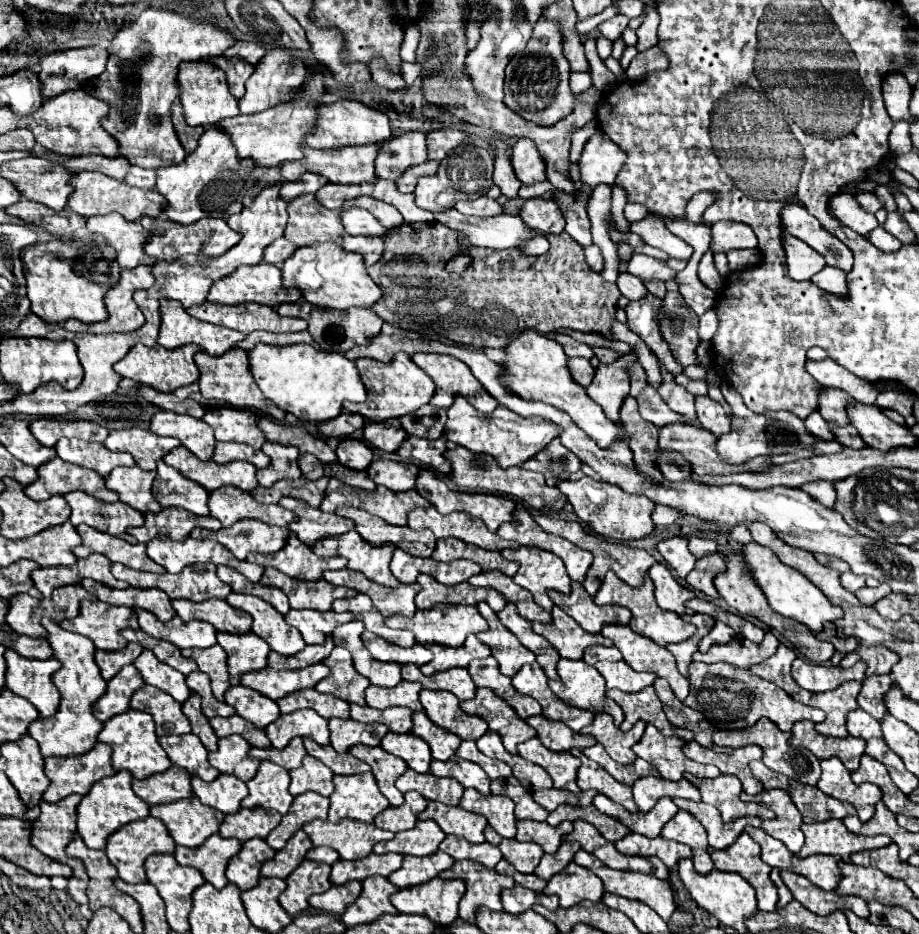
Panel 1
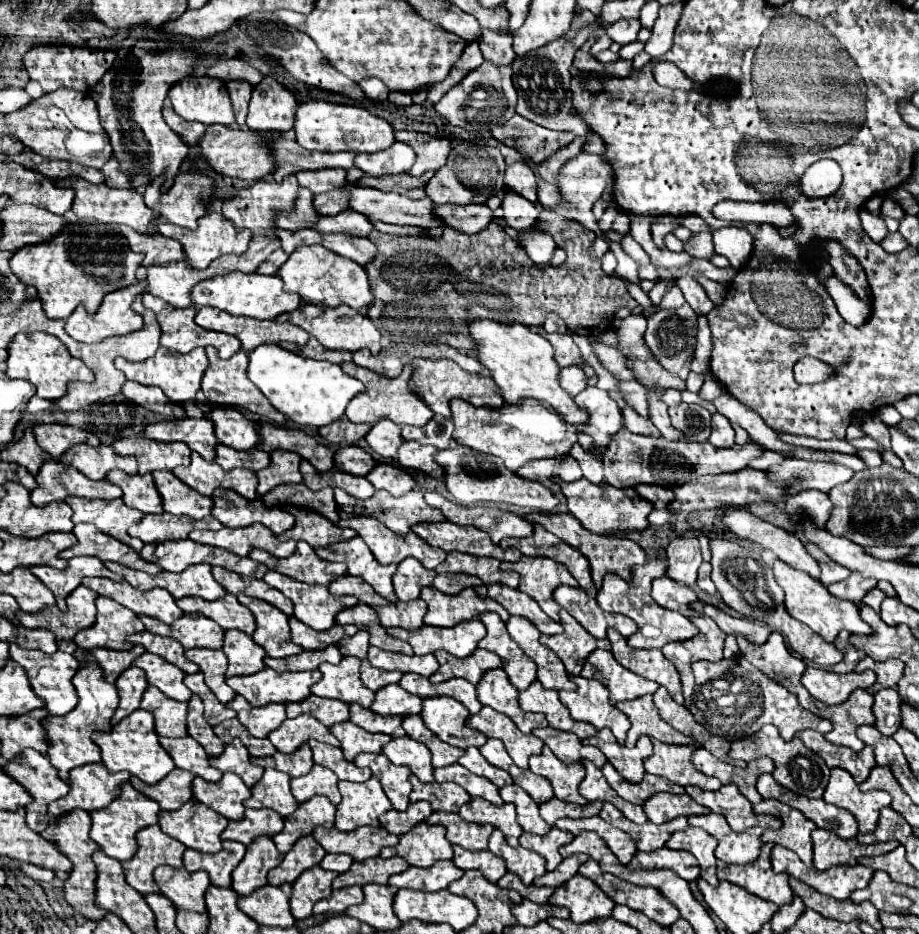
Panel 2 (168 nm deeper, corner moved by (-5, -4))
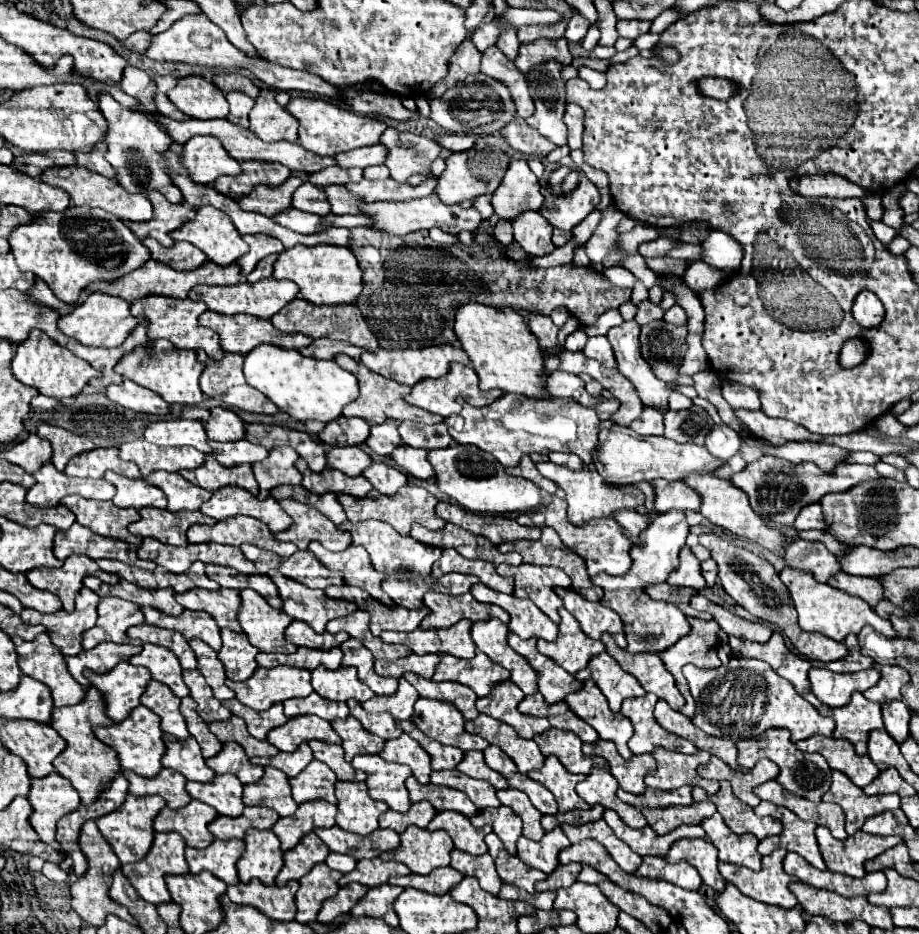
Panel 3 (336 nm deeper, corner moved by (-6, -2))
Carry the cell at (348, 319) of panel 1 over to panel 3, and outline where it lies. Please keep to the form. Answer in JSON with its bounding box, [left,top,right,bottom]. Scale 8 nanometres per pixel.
[270,299,378,351]

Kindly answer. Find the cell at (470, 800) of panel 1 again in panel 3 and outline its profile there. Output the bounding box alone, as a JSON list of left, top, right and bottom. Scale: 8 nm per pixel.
[470,807,522,855]

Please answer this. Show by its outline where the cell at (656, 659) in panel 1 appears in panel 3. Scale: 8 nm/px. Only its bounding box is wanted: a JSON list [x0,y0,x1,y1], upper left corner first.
[600,633,684,709]

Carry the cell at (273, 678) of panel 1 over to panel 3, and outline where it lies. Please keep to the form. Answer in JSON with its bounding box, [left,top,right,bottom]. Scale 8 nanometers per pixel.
[226,665,314,711]

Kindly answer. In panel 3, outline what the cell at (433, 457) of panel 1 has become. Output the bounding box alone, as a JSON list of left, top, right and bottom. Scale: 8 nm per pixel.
[392,445,434,479]

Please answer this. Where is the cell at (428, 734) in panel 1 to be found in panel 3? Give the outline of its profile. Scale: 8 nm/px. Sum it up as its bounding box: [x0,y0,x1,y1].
[398,721,464,769]

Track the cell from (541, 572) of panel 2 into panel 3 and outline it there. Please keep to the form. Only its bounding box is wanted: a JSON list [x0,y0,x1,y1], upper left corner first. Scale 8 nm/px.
[496,563,570,623]

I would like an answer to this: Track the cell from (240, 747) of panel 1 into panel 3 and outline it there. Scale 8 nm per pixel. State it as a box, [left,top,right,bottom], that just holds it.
[206,743,264,785]

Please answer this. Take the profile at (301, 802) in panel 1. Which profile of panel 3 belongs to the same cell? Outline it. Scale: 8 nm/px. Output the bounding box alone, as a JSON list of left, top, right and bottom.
[272,799,338,851]

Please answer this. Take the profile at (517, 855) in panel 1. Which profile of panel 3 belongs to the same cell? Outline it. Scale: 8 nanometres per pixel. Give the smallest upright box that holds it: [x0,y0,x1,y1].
[486,833,546,893]

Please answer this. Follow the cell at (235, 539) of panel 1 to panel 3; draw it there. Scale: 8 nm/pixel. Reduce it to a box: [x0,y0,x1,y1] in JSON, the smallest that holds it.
[188,517,298,557]

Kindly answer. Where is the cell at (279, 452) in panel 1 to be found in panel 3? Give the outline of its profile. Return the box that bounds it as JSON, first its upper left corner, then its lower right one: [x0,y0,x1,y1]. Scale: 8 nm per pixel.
[252,447,302,495]

